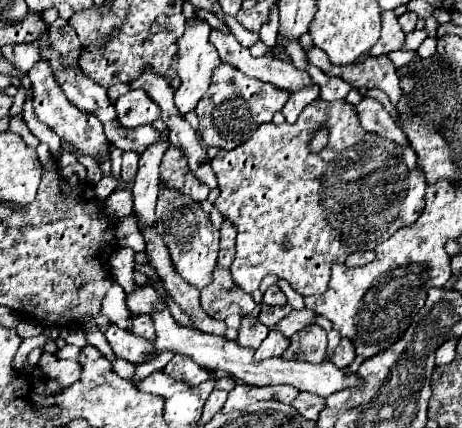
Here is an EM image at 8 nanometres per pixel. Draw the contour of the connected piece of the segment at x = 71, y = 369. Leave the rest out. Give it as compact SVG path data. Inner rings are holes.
M42 352L40 360L38 360L38 368L42 368L42 372L48 378L58 380L64 386L70 386L72 380L76 380L76 376L80 376L80 364L76 360L60 360L48 352Z

